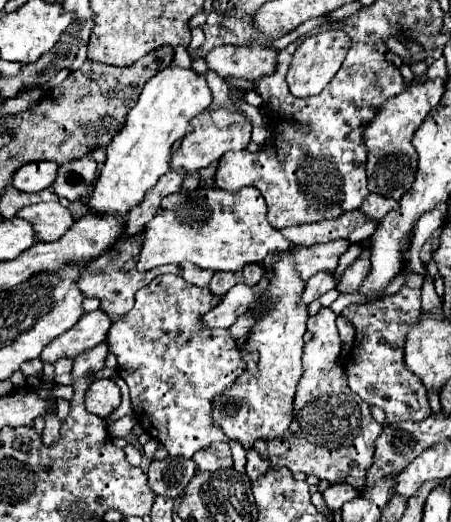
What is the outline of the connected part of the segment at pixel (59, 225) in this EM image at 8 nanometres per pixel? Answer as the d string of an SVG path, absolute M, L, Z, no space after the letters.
M60 203L26 205L24 209L20 209L20 213L16 217L26 219L36 229L38 241L56 241L74 223L70 211Z

